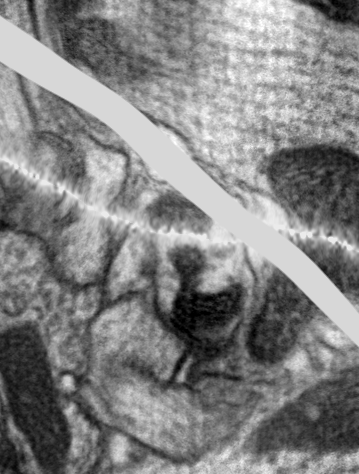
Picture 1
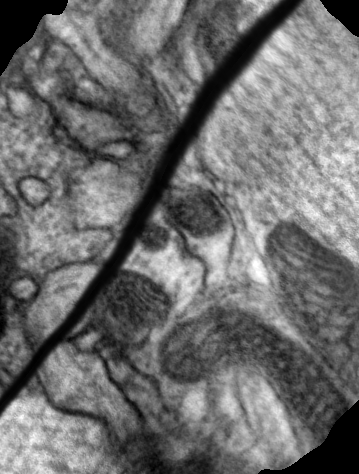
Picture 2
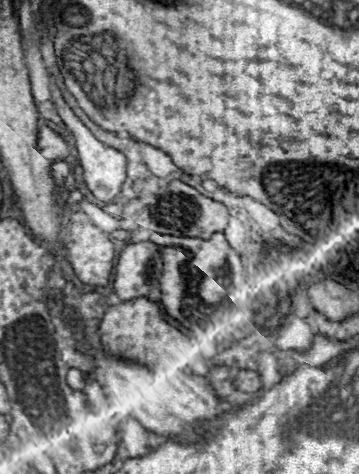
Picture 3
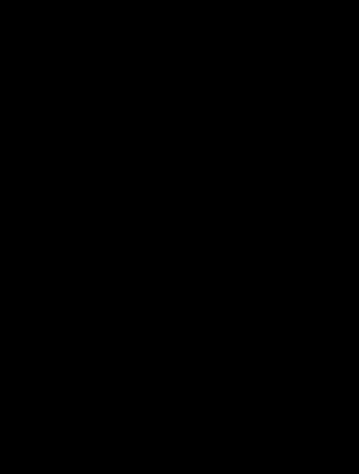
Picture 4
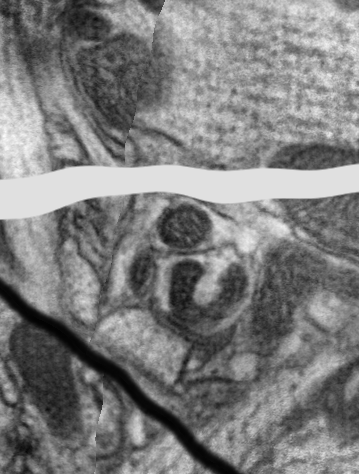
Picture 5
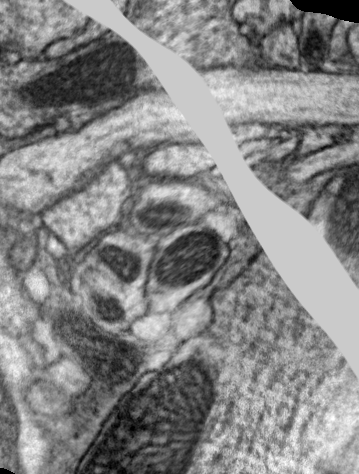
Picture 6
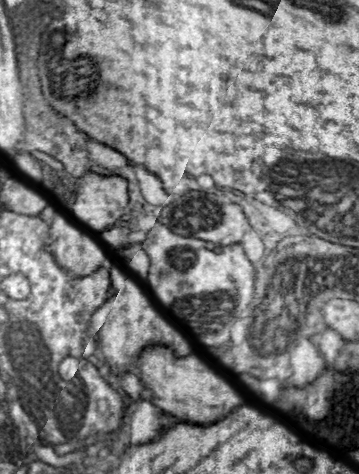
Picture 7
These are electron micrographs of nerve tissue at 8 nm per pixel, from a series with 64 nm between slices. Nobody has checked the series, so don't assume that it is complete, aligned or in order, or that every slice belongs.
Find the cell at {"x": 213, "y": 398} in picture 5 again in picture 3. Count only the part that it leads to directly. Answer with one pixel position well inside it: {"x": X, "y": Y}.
{"x": 248, "y": 381}

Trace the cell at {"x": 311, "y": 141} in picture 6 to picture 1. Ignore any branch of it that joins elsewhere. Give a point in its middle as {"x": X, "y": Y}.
{"x": 46, "y": 159}

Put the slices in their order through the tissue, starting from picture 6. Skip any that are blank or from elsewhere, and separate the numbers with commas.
6, 5, 3, 1, 7, 2

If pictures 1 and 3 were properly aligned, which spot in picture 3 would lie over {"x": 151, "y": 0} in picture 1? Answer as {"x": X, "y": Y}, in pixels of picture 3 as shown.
{"x": 138, "y": 8}

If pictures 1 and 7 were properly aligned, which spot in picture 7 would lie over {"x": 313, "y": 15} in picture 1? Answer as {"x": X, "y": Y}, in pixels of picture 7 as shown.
{"x": 310, "y": 20}

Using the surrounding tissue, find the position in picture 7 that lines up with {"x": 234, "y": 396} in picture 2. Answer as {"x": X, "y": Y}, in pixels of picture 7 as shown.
{"x": 336, "y": 335}

